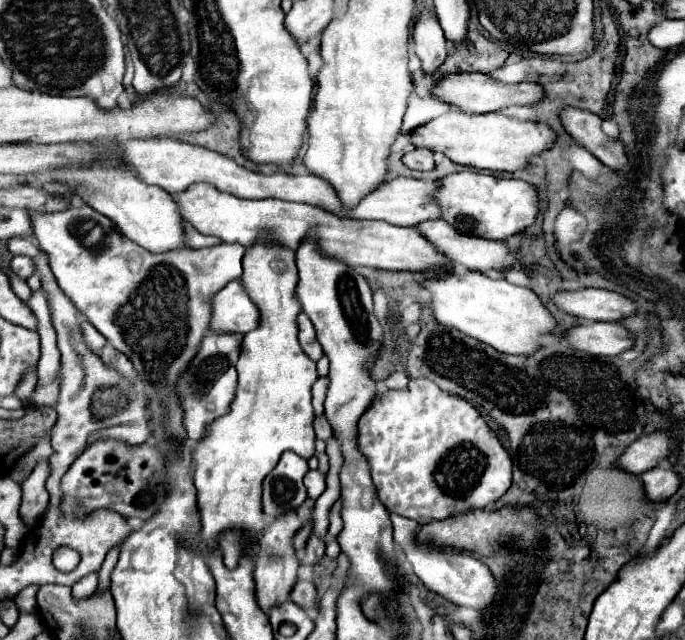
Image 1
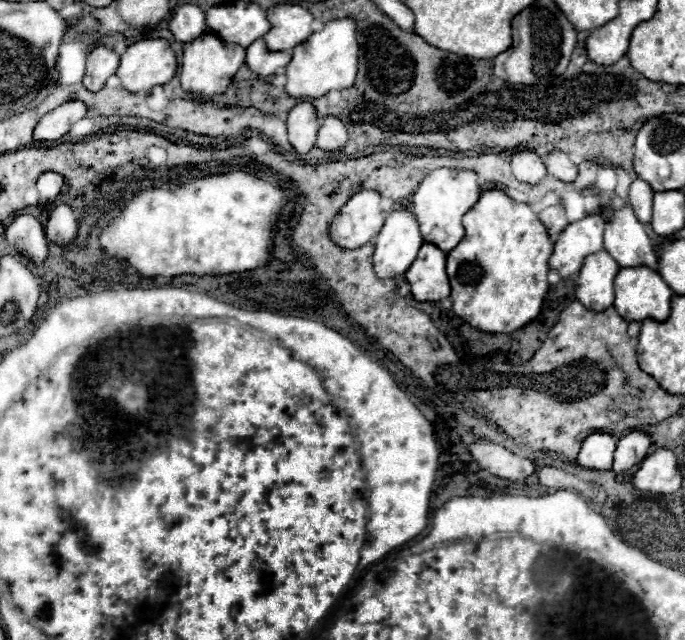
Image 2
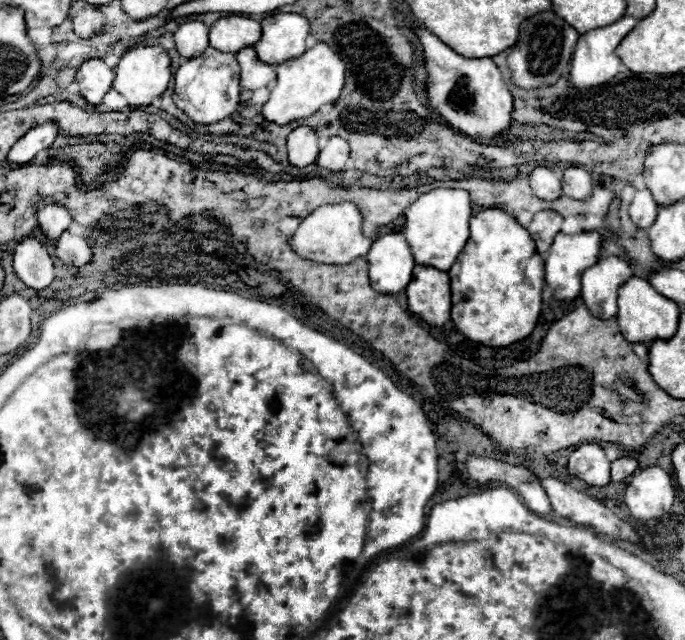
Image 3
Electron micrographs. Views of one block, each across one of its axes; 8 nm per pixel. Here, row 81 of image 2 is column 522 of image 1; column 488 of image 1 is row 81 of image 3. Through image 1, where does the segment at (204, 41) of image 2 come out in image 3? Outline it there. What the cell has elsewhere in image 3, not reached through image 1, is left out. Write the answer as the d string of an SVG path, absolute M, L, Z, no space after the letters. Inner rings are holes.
M208 48L202 52L202 56L182 62L174 80L174 104L194 122L212 124L224 120L236 112L240 104L240 66L232 52L218 52Z

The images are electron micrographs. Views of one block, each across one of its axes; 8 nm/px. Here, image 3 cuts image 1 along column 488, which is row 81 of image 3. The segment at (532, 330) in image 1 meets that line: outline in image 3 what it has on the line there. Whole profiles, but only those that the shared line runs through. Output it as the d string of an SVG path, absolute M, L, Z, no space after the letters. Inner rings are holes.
M316 42L302 56L290 58L278 66L276 86L272 88L272 94L262 108L262 116L274 124L290 124L294 120L312 116L314 112L318 112L320 106L338 100L344 88L344 76L346 76L346 66L340 54L334 52L324 42Z

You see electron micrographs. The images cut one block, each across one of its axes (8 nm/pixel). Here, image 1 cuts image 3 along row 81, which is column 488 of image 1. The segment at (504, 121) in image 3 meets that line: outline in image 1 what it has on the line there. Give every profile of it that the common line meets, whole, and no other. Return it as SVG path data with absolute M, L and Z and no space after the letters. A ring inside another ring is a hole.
M426 378L410 380L408 388L400 390L400 392L398 390L388 390L380 400L376 400L362 414L362 418L358 420L358 448L360 448L360 452L364 454L364 458L366 458L368 466L370 466L370 476L372 476L372 482L376 486L376 494L378 494L380 502L388 510L392 510L396 514L402 514L406 518L412 518L418 524L426 524L426 522L432 522L432 520L444 520L444 518L448 518L452 514L460 514L460 512L466 512L466 510L472 510L472 508L486 508L488 504L496 502L510 488L510 482L512 482L512 460L510 460L510 454L504 448L504 444L500 442L500 438L488 428L488 424L478 414L478 410L470 402L466 402L464 398L452 396L448 392L442 392L440 388L434 386L434 382L430 382Z

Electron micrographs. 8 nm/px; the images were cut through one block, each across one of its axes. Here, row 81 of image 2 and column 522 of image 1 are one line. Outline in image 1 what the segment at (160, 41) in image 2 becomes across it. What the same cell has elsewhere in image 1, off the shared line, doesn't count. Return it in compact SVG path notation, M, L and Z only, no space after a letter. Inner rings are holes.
M452 110L416 128L410 134L410 142L418 148L442 152L456 164L472 166L478 170L492 170L492 172L518 172L530 166L530 160L534 156L540 156L542 152L554 146L556 132L550 126L544 126L544 122L518 120L496 112L472 116L460 110Z

